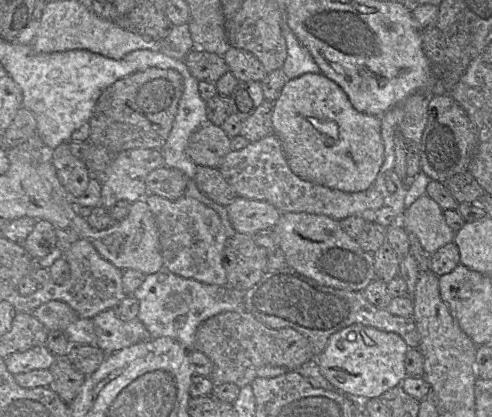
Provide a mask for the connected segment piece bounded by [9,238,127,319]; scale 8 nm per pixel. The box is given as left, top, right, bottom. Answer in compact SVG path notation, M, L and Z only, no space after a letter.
M77 239L69 248L62 249L70 266L70 276L63 284L53 281L39 285L30 295L15 293L9 298L17 313L30 313L50 301L67 303L79 318L92 319L99 313L114 309L127 295L123 287L123 270L104 259L87 239Z

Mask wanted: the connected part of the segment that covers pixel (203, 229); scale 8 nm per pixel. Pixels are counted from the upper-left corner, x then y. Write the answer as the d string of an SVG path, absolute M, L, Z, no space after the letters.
M147 194L144 199L156 220L163 265L172 273L186 279L226 286L227 275L222 258L228 236L217 212L187 196L169 200L155 194Z

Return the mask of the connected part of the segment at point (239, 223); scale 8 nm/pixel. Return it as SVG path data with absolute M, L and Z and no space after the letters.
M239 196L226 206L226 210L235 231L249 235L274 228L282 214L281 211L266 201Z

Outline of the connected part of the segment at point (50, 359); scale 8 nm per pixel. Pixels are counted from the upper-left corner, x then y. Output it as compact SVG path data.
M37 346L21 353L14 353L5 359L8 371L15 375L33 370L49 370L57 357L46 347Z

